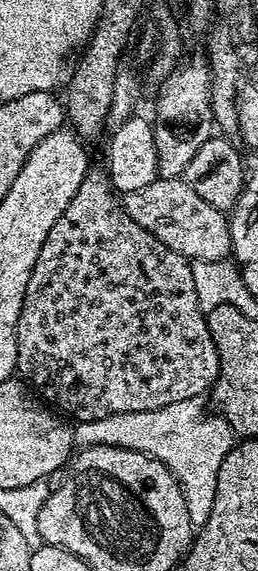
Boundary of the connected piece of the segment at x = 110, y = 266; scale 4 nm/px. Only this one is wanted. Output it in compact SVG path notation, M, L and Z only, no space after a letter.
M92 168L84 176L80 188L76 188L76 196L68 200L68 208L60 212L60 220L52 224L52 232L48 232L48 240L44 240L44 248L40 248L40 256L36 256L32 276L28 276L28 288L24 292L24 304L20 308L18 317L17 373L23 374L21 377L35 391L38 389L37 393L51 407L57 408L63 415L71 414L66 416L78 422L87 422L104 420L104 416L112 416L120 412L148 412L156 408L164 408L168 404L180 404L180 400L202 398L205 390L207 393L217 380L219 368L220 360L216 352L216 344L208 332L206 315L199 308L196 300L196 284L192 280L191 259L180 256L180 252L172 252L168 244L160 244L160 240L156 240L152 232L140 228L140 224L136 224L136 220L132 220L132 216L128 216L128 212L122 209L119 195L110 185L109 174L105 169Z

